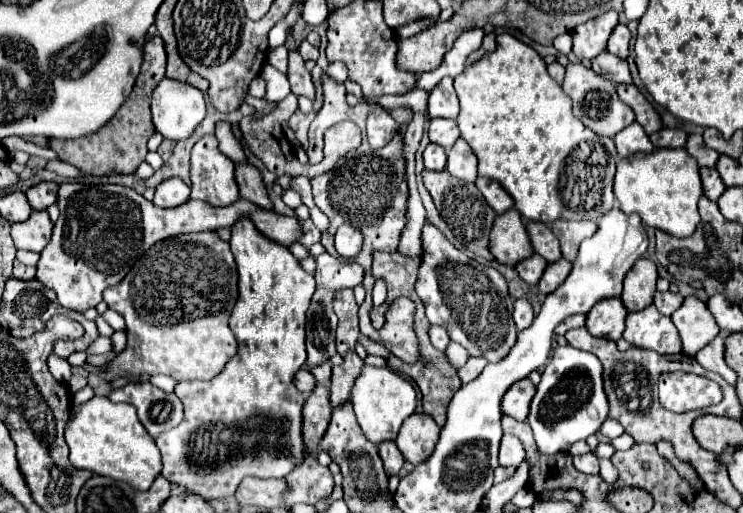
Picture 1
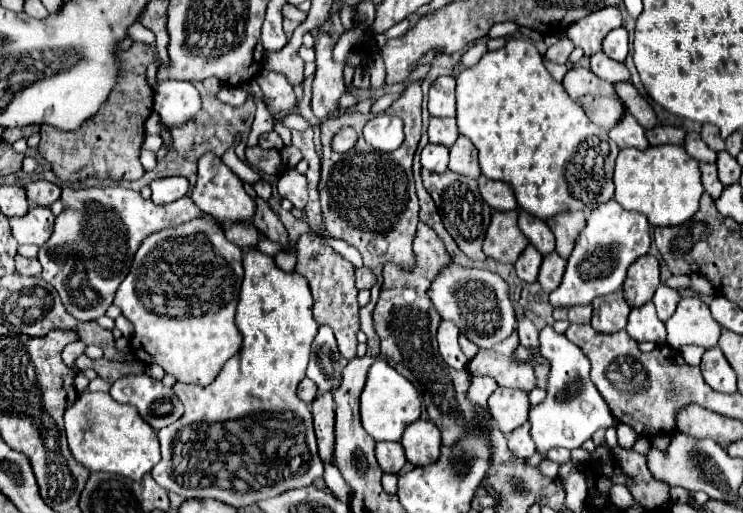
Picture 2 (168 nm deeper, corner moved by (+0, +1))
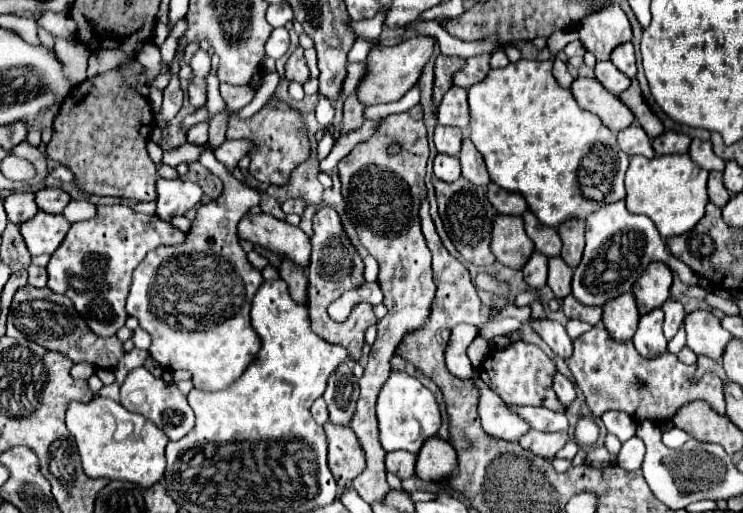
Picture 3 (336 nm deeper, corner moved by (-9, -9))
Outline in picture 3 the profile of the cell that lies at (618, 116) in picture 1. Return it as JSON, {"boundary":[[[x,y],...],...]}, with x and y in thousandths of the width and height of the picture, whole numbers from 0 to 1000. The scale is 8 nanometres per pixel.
{"boundary":[[[777,152],[769,164],[769,179],[785,214],[803,222],[809,238],[825,257],[836,257],[855,238],[849,214],[830,187],[814,175],[803,156]]]}

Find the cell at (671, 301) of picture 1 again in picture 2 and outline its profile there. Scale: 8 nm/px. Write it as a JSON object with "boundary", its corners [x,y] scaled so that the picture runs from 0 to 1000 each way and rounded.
{"boundary":[[[896,554],[886,558],[886,565],[880,573],[880,595],[886,604],[886,620],[891,628],[896,628],[907,612],[913,589],[915,589],[915,577],[913,577],[913,569],[907,561],[902,561]]]}

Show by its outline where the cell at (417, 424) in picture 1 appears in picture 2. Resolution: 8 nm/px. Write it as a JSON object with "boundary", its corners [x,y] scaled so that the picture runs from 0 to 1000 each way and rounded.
{"boundary":[[[560,819],[544,838],[541,869],[546,877],[546,893],[552,904],[581,904],[592,889],[592,842],[579,819]]]}

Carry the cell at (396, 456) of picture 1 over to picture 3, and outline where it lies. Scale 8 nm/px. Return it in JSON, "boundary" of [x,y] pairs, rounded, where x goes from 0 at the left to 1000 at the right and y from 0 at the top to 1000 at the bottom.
{"boundary":[[[521,881],[518,908],[526,924],[537,928],[540,936],[553,932],[559,924],[559,885],[550,881]]]}

